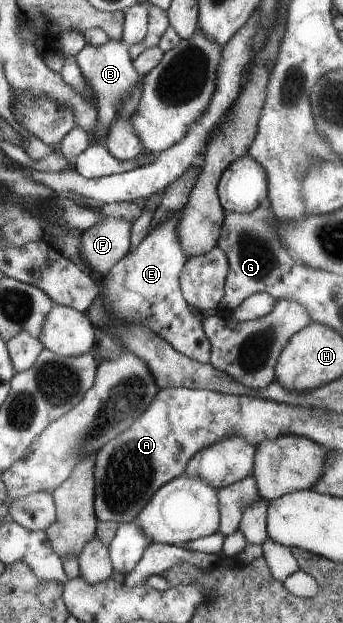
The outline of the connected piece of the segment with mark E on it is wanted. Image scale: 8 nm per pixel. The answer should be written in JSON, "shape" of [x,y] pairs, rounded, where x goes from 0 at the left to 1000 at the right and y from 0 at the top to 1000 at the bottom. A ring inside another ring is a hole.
{"shape":[[[528,339],[499,342],[426,374],[399,396],[370,401],[300,443],[300,464],[286,469],[335,512],[411,518],[516,567],[580,583],[606,583],[612,551],[592,535],[580,504],[534,480],[522,461],[522,435],[542,417],[516,387],[522,352]]]}

